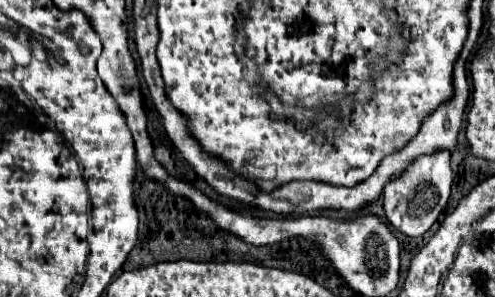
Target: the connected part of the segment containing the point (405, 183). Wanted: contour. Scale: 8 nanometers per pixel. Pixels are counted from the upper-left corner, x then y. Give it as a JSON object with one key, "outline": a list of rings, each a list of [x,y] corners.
{"outline":[[[435,151],[431,155],[419,155],[401,175],[391,179],[383,189],[383,207],[387,221],[401,233],[417,237],[423,235],[443,211],[449,191],[451,191],[451,165],[449,165],[449,151]]]}

